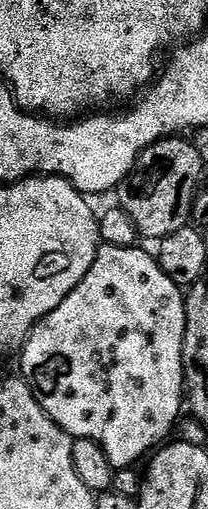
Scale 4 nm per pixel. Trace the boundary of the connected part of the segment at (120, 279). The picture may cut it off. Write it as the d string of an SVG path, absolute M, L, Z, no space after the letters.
M102 244L101 248L97 250L97 258L91 271L87 271L87 275L79 283L79 287L75 287L75 291L71 291L71 295L67 295L67 299L63 299L63 303L59 303L59 307L55 307L55 311L51 311L51 315L47 315L42 321L37 322L35 328L29 332L29 338L25 340L25 348L19 354L20 376L33 389L43 411L47 411L47 415L51 415L51 419L55 419L55 423L60 429L68 433L70 437L74 439L82 437L99 443L103 447L103 451L107 451L107 457L111 459L114 470L136 466L138 464L136 461L140 457L148 458L158 446L170 440L171 434L177 429L178 422L183 417L183 398L186 396L185 372L183 371L185 294L182 286L176 285L164 273L156 256L152 252L144 253L139 248Z

